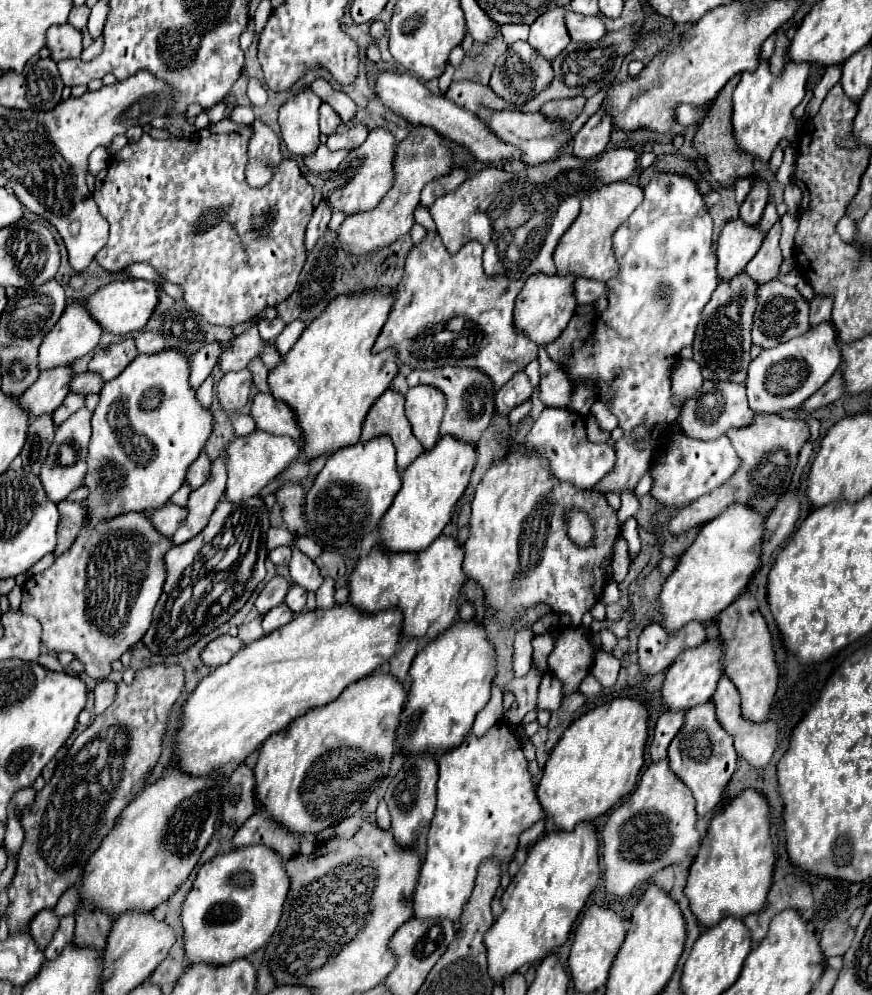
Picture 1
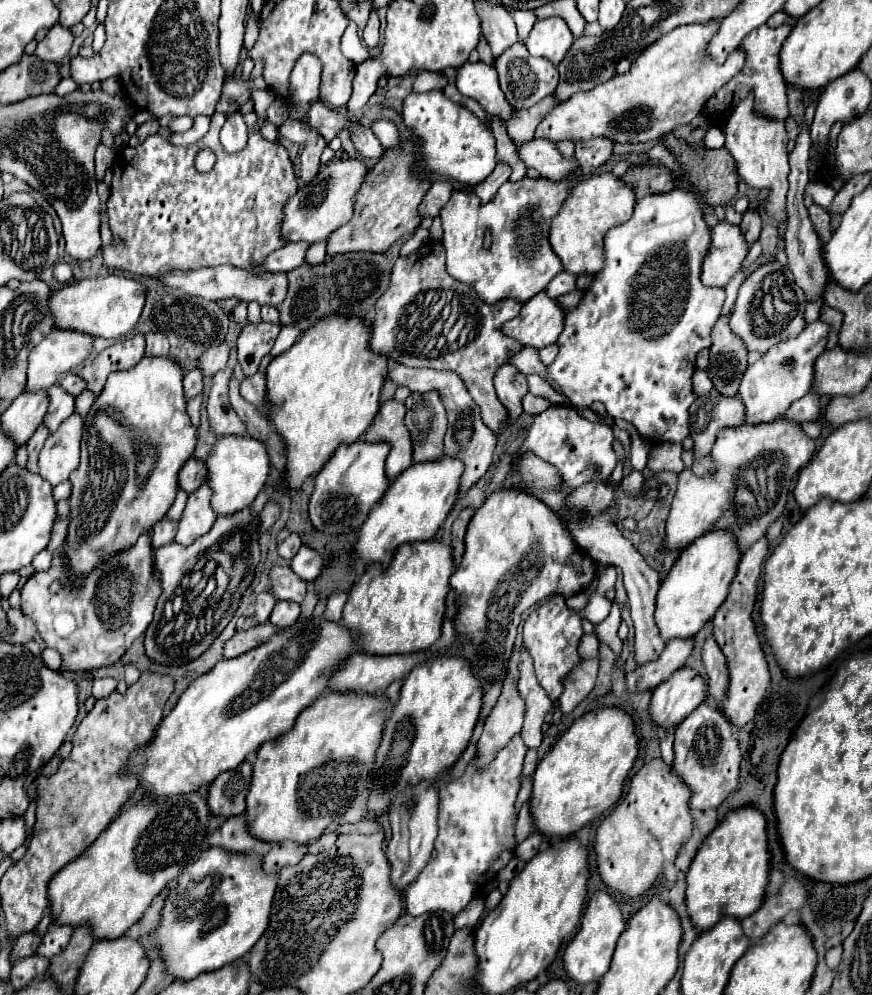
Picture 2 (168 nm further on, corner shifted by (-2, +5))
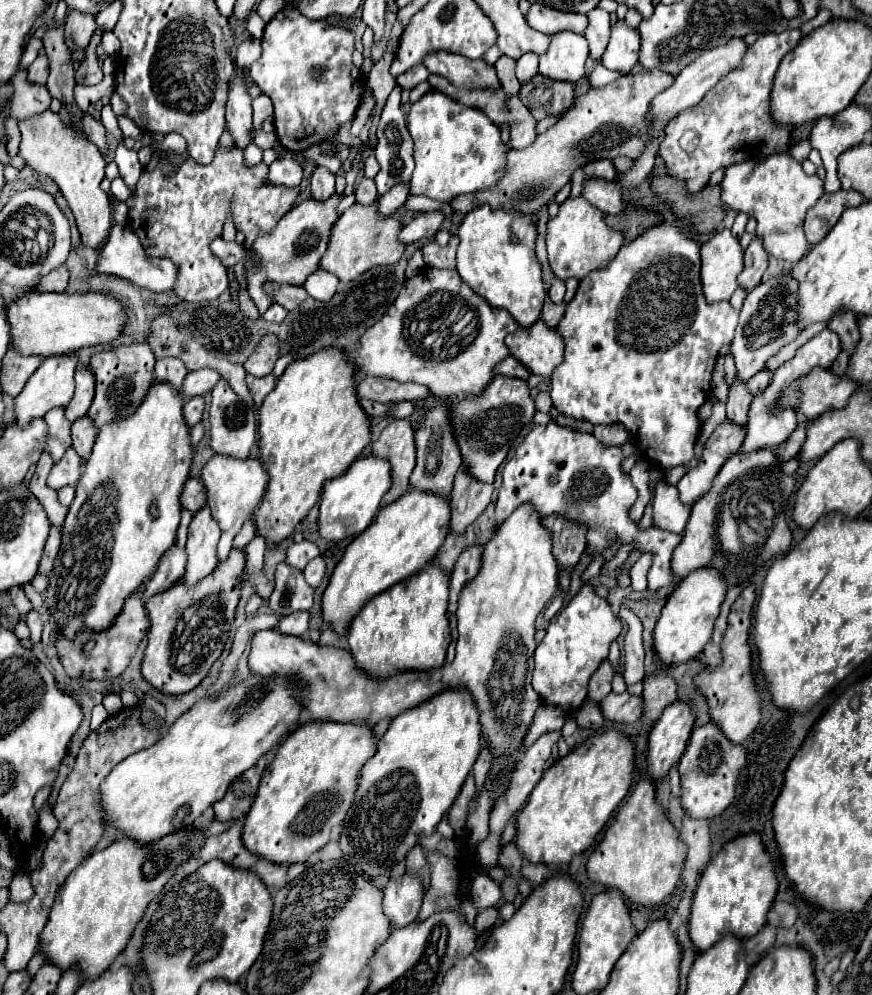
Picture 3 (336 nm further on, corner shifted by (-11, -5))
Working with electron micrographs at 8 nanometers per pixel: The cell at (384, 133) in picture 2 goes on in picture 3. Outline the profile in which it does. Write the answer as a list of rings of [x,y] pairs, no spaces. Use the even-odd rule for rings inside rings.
[[[402,183],[400,187],[392,187],[392,191],[388,191],[378,199],[378,205],[376,205],[378,217],[388,217],[396,213],[404,205],[406,197],[408,197],[408,183]]]

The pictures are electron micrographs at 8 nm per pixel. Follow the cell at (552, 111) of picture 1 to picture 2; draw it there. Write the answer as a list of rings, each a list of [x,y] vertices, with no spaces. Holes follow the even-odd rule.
[[[555,95],[545,97],[543,101],[539,101],[537,105],[529,107],[529,109],[521,109],[515,113],[515,117],[511,119],[509,125],[509,137],[513,141],[529,141],[535,139],[535,129],[537,125],[543,121],[543,117],[547,113],[551,113],[555,107],[559,105],[559,99]]]

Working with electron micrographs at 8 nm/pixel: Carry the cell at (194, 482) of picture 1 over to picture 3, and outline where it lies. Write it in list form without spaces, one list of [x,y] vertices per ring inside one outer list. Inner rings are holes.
[[[188,479],[180,495],[180,505],[190,513],[198,513],[206,505],[206,491],[200,479]]]

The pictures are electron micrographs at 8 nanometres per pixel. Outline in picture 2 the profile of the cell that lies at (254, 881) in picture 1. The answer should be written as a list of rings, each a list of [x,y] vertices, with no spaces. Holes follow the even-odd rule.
[[[209,847],[195,863],[183,869],[177,879],[177,887],[169,893],[161,925],[155,931],[159,953],[173,977],[177,979],[193,979],[205,971],[217,971],[227,963],[241,959],[249,953],[265,933],[271,915],[271,903],[277,889],[279,873],[263,871],[263,857],[257,853],[231,853],[221,847]]]

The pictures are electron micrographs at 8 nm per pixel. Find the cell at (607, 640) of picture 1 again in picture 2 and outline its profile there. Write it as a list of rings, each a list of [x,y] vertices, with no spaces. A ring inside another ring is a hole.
[[[613,566],[607,567],[604,571],[601,571],[599,575],[599,585],[597,585],[597,591],[595,595],[589,599],[587,607],[581,611],[581,613],[573,613],[565,607],[565,599],[563,597],[551,597],[545,605],[537,607],[525,621],[523,625],[523,641],[529,649],[529,655],[533,657],[533,665],[535,665],[535,675],[537,675],[537,681],[539,685],[547,691],[549,699],[553,703],[557,703],[563,687],[561,687],[561,681],[565,679],[565,675],[581,661],[579,659],[579,653],[577,653],[577,645],[579,645],[579,639],[583,635],[583,627],[581,627],[581,619],[587,619],[591,621],[593,625],[595,623],[601,623],[609,611],[611,611],[611,601],[603,597],[603,593],[607,589],[614,587],[617,578],[616,569]]]

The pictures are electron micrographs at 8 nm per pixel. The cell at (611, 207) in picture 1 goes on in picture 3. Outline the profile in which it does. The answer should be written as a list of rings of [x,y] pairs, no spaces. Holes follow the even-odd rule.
[[[584,197],[566,199],[560,205],[558,215],[548,219],[544,239],[546,239],[550,267],[556,279],[562,279],[562,281],[570,277],[584,279],[588,273],[604,269],[610,263],[610,259],[614,259],[614,255],[618,253],[624,241],[624,237],[618,231],[612,231],[610,227],[606,227],[602,211],[596,209],[592,203],[588,203]]]

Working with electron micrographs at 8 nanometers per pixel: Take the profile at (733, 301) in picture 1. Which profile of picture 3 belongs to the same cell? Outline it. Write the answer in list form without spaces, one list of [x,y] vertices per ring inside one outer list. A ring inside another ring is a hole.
[[[736,383],[730,387],[726,411],[728,411],[728,421],[734,425],[746,425],[748,421],[748,409],[752,403],[752,395],[746,391],[744,383]]]

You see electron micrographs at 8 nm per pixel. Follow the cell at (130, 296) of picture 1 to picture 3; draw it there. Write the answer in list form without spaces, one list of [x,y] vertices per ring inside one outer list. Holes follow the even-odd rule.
[[[26,291],[10,305],[6,305],[6,321],[10,325],[10,343],[18,349],[20,355],[38,355],[42,359],[64,355],[70,351],[78,351],[80,347],[90,345],[106,345],[112,343],[120,333],[126,321],[126,311],[122,303],[116,301],[112,295],[104,293],[48,293],[48,291]]]

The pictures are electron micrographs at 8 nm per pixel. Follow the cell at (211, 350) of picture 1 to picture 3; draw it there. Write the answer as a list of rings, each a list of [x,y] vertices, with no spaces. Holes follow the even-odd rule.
[[[196,397],[196,399],[190,399],[188,403],[184,403],[182,415],[184,415],[184,421],[188,427],[194,427],[202,419],[202,409],[204,409],[202,397]]]

